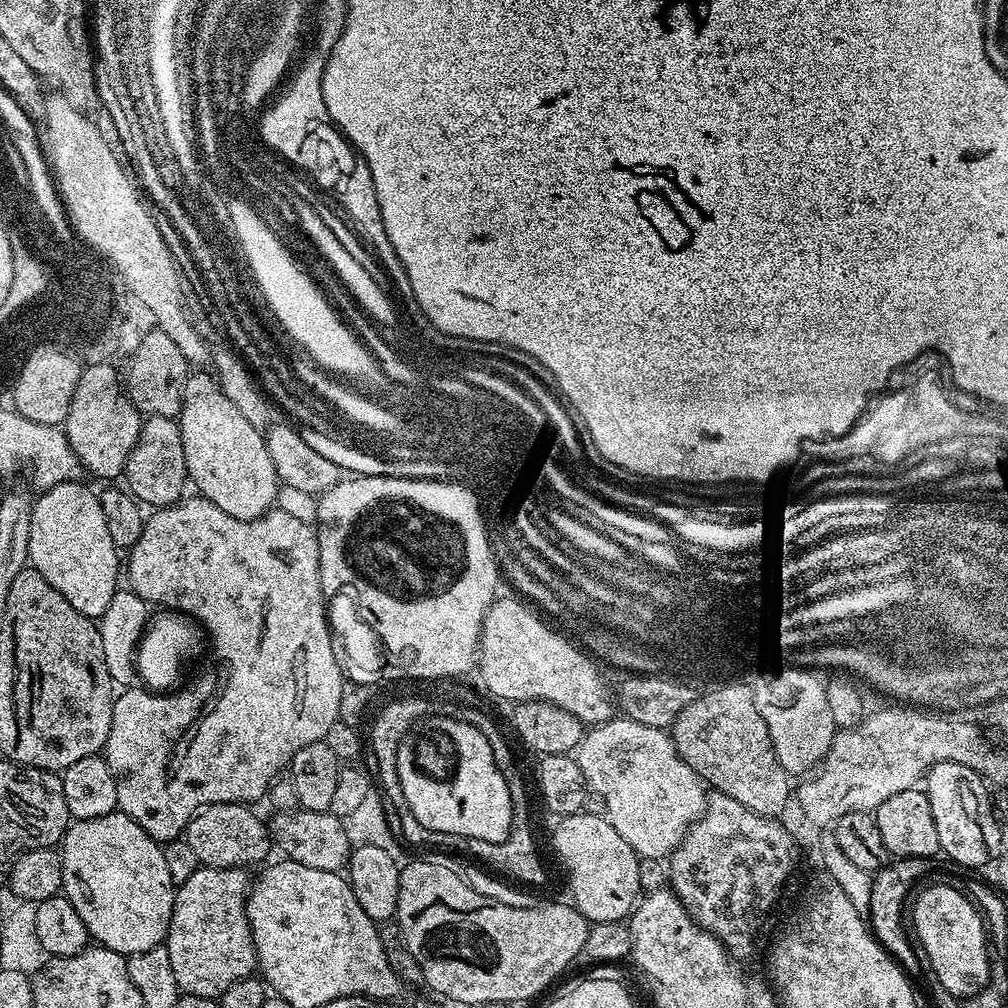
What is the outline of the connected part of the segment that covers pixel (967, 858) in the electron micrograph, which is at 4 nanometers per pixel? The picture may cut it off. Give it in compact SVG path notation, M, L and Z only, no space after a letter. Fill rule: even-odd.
M937 760L927 769L926 791L930 800L930 814L934 814L934 826L938 828L941 849L952 855L952 860L960 864L961 869L968 870L977 861L987 865L991 844L987 839L992 832L990 824L984 820L987 815L988 803L984 792L989 789L984 777L979 776L970 766L962 766L958 762ZM977 816L978 822L974 818ZM983 838L983 840L973 840Z

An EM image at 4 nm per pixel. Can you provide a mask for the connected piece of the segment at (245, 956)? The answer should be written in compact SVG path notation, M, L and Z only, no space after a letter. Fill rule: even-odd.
M198 866L194 870L194 874L190 874L190 878L179 881L176 888L176 901L174 902L174 910L170 918L170 926L168 927L168 938L166 947L170 954L170 966L174 970L174 982L178 982L181 993L185 996L201 996L202 998L219 998L226 990L230 990L230 986L234 986L234 982L249 979L257 971L256 963L256 947L252 941L252 931L248 925L248 915L246 914L246 901L248 899L248 889L250 887L250 876L248 880L247 871L244 868L205 868Z

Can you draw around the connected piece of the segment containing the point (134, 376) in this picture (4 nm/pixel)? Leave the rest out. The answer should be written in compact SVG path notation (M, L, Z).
M155 330L153 334L147 335L143 346L138 346L131 353L130 359L128 376L126 372L126 391L132 403L144 414L179 417L184 384L190 375L190 365L182 350L170 342L165 332Z

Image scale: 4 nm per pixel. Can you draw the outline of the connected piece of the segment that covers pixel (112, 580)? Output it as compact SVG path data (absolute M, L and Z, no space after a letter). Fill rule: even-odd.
M69 482L53 488L45 488L35 497L30 522L30 546L28 559L31 567L42 574L74 610L83 616L98 618L110 606L110 598L118 590L116 579L122 576L122 556L110 538L110 530L106 530L106 517L102 515L99 495L84 485L84 482Z

